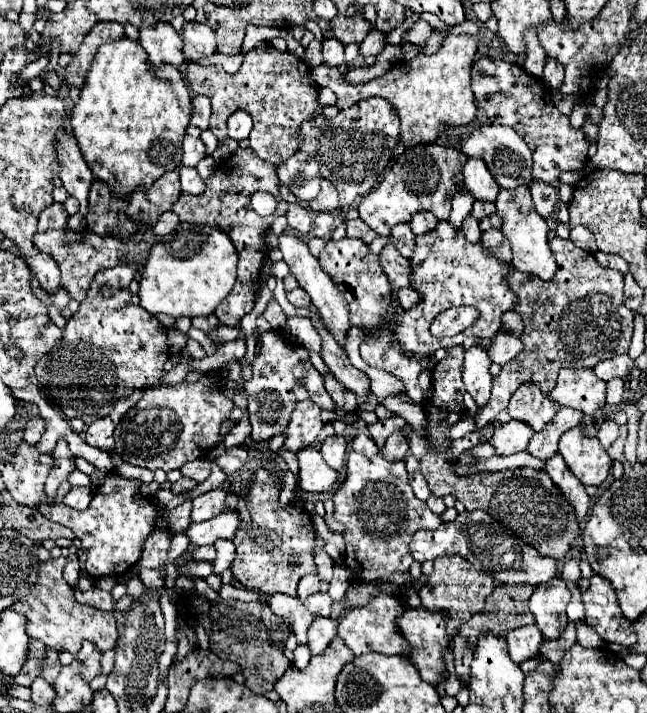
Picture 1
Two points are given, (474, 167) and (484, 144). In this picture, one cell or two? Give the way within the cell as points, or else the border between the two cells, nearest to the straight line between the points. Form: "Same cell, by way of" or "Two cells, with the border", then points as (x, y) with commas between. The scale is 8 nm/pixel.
Two cells, with the border (467, 156), (483, 159), (491, 175), (502, 188)

